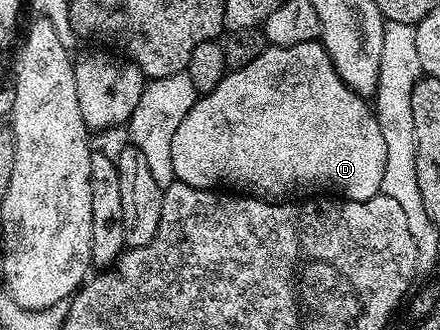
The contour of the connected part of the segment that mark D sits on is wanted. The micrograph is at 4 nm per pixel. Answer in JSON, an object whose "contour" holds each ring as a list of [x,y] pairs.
{"contour":[[[319,41],[293,46],[269,45],[262,56],[250,60],[237,70],[228,70],[221,82],[209,94],[201,94],[196,99],[194,108],[186,112],[186,120],[178,124],[174,132],[174,144],[170,144],[170,160],[174,160],[175,181],[185,182],[194,188],[215,190],[223,188],[228,192],[235,192],[240,196],[262,198],[265,200],[284,200],[295,192],[299,186],[317,186],[317,191],[327,192],[329,195],[343,198],[349,202],[365,202],[382,191],[382,172],[386,172],[386,140],[382,140],[382,128],[378,128],[375,109],[370,105],[369,99],[355,94],[344,83],[342,76],[328,60],[326,48]]]}

